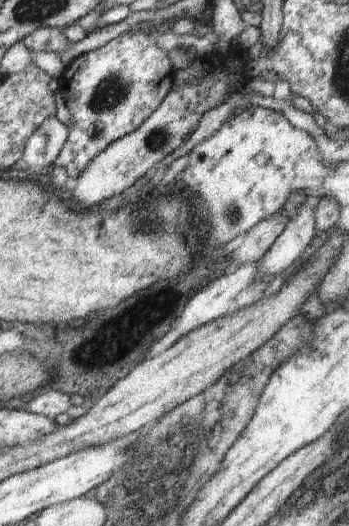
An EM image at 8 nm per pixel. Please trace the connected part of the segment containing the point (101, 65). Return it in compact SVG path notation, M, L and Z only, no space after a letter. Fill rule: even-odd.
M169 20L162 24L152 25L151 22L141 24L129 32L123 33L117 39L112 39L104 46L84 53L69 64L59 78L59 90L63 100L69 108L71 122L69 122L69 138L61 148L57 160L53 166L61 166L67 171L69 180L72 181L81 176L81 172L87 168L87 164L99 156L110 144L137 130L151 114L159 108L163 99L169 94L175 80L173 68L167 52L157 46L159 34L171 34L174 21Z

